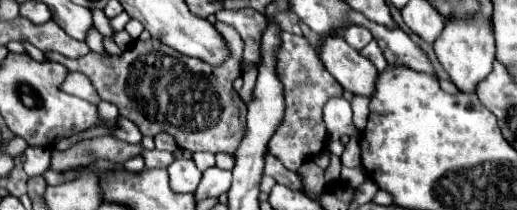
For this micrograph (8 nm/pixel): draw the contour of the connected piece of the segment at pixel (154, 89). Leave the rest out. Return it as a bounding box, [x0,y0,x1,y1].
[60,21,246,153]

